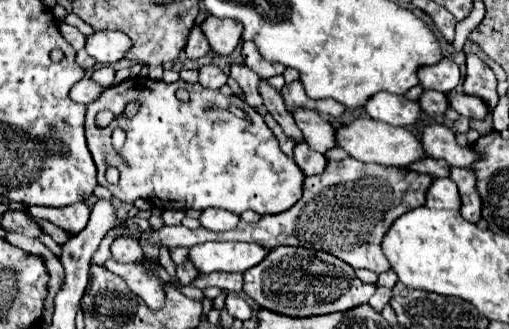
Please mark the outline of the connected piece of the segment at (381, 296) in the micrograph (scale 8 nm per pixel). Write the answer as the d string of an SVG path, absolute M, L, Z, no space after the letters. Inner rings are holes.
M379 288L375 294L373 294L373 298L369 300L369 304L373 304L377 310L381 310L389 300L391 300L391 290L387 290L387 288Z

